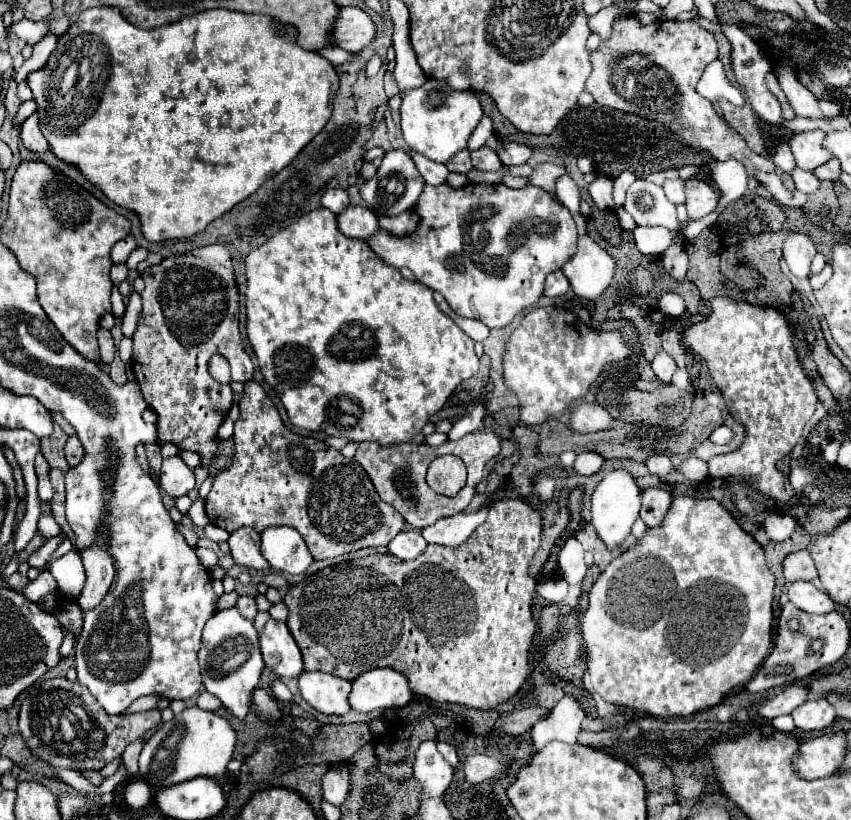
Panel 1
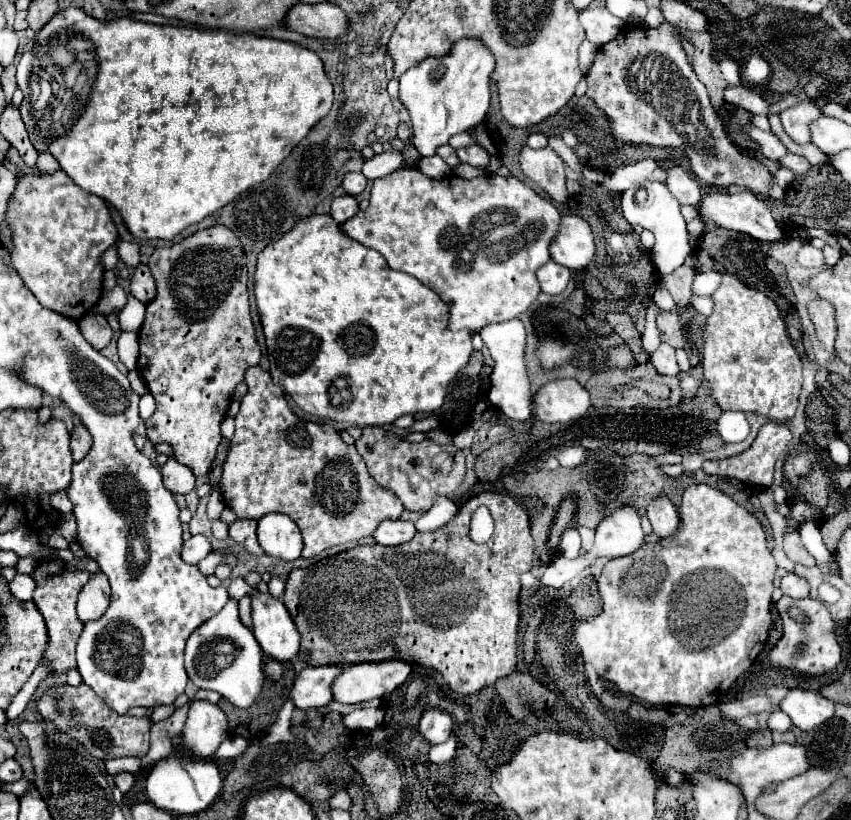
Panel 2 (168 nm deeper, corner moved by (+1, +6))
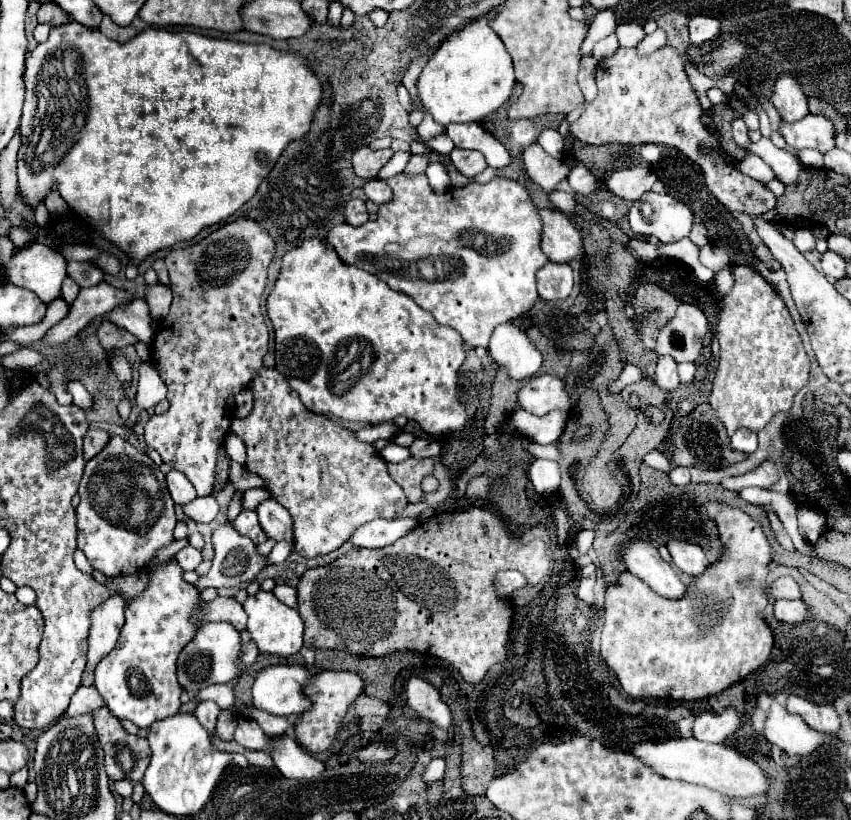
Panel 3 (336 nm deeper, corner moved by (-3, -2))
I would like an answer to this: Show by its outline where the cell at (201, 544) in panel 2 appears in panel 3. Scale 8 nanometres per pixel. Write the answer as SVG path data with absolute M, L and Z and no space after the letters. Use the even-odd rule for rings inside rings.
M186 546L176 554L176 560L184 570L196 570L196 566L202 562L202 552L194 546Z

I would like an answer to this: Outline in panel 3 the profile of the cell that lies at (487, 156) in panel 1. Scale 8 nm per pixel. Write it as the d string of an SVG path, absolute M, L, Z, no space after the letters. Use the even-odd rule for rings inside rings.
M454 148L450 152L450 158L452 158L452 164L468 178L474 178L478 176L480 172L484 172L488 168L484 156L480 152L474 152L474 150L460 150L460 148Z

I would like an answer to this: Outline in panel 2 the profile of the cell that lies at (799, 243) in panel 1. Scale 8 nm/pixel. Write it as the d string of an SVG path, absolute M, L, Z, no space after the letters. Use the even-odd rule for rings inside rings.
M806 242L806 244L800 248L800 252L798 252L798 262L800 262L802 266L806 266L806 268L820 268L820 266L826 264L822 250L814 248L810 242Z

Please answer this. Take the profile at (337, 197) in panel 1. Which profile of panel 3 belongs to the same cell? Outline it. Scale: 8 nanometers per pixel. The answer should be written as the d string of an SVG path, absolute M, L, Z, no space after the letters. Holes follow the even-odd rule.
M368 180L364 184L364 194L374 204L384 204L386 200L390 200L390 188L386 182L380 182L380 180Z

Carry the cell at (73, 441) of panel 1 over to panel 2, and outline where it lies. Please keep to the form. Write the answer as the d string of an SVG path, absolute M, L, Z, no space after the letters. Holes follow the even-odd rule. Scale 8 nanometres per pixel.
M82 422L76 424L74 430L72 430L72 440L70 440L70 448L72 448L74 460L80 462L88 454L90 446L92 446L92 436L90 436L88 428Z

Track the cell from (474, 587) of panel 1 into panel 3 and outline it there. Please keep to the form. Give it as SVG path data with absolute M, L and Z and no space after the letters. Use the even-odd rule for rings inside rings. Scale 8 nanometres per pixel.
M470 508L464 512L446 512L440 516L434 516L434 520L428 520L426 524L418 524L410 536L404 536L402 540L396 540L396 544L390 544L386 548L378 550L368 550L368 548L356 548L342 558L320 566L320 568L310 568L300 576L300 582L296 586L298 590L298 612L304 620L304 646L310 650L346 650L354 656L388 656L392 652L416 652L416 654L430 654L434 658L440 658L448 662L468 684L478 684L486 676L486 672L494 664L504 664L506 662L506 652L508 652L508 638L510 638L510 628L512 628L512 602L508 598L500 598L494 588L494 576L500 570L518 570L526 576L528 583L543 583L548 580L552 572L552 560L546 554L546 546L540 538L534 542L524 544L518 536L512 536L506 522L496 516L488 508Z

